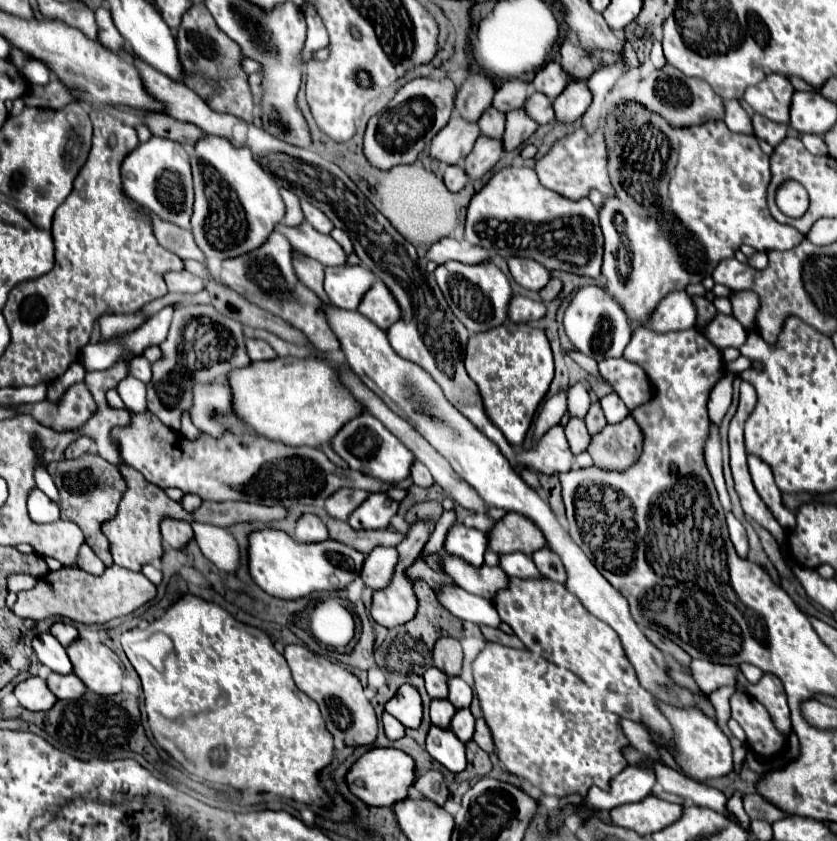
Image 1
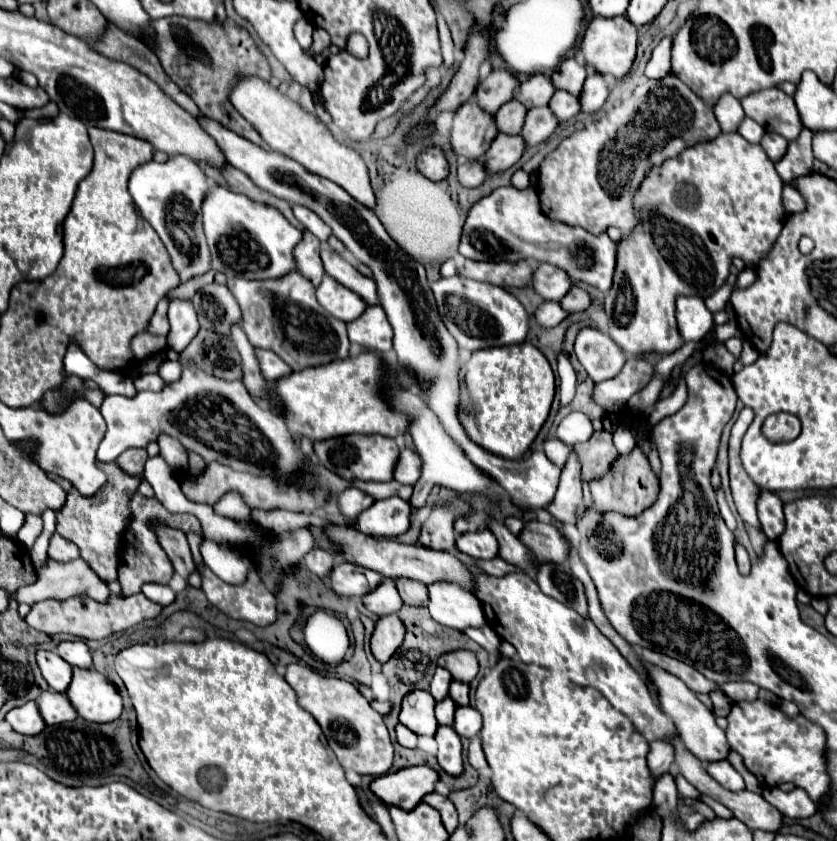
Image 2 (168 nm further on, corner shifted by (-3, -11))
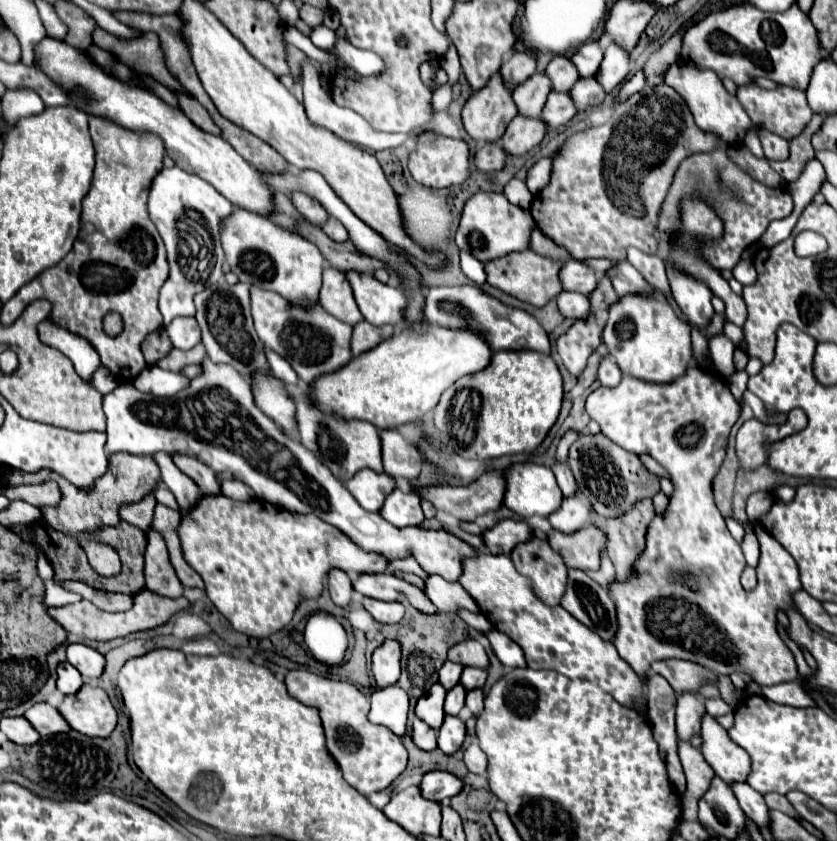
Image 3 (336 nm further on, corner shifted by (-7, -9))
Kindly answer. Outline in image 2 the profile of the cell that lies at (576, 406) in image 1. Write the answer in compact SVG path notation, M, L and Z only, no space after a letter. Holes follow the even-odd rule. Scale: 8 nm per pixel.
M570 412L556 428L555 437L568 446L585 442L592 436L594 428L584 412Z

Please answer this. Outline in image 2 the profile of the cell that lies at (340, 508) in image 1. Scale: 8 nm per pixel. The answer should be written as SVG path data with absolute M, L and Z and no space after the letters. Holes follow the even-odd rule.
M346 488L346 490L338 496L338 508L340 508L340 512L342 512L346 518L350 518L350 520L354 520L360 512L364 512L372 502L374 502L372 496L360 492L358 488Z

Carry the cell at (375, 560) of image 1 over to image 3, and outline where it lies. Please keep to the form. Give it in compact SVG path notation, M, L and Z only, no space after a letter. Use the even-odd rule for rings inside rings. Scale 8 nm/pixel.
M364 598L362 604L380 624L396 624L404 616L404 606L400 602L382 602L374 598Z

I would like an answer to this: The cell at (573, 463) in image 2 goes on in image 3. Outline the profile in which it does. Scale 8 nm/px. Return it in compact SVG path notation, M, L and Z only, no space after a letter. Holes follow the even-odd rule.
M578 492L574 498L564 498L560 510L556 510L554 514L548 516L550 524L554 530L564 532L564 534L572 534L584 526L588 526L588 510L584 506L584 496Z

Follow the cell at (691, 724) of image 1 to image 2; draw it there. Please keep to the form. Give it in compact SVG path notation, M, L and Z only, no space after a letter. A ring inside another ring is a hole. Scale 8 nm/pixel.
M728 760L706 762L706 772L728 790L744 790L744 780Z

